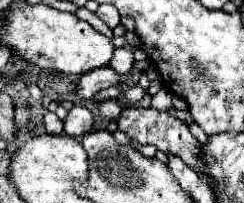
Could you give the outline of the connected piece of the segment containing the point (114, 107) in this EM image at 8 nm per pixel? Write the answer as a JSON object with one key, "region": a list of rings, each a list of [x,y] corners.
{"region":[[[106,99],[106,101],[100,103],[100,111],[102,111],[102,115],[108,117],[110,121],[116,121],[118,115],[120,115],[120,111],[122,111],[122,107],[120,107],[118,101],[114,101],[114,99]]]}

